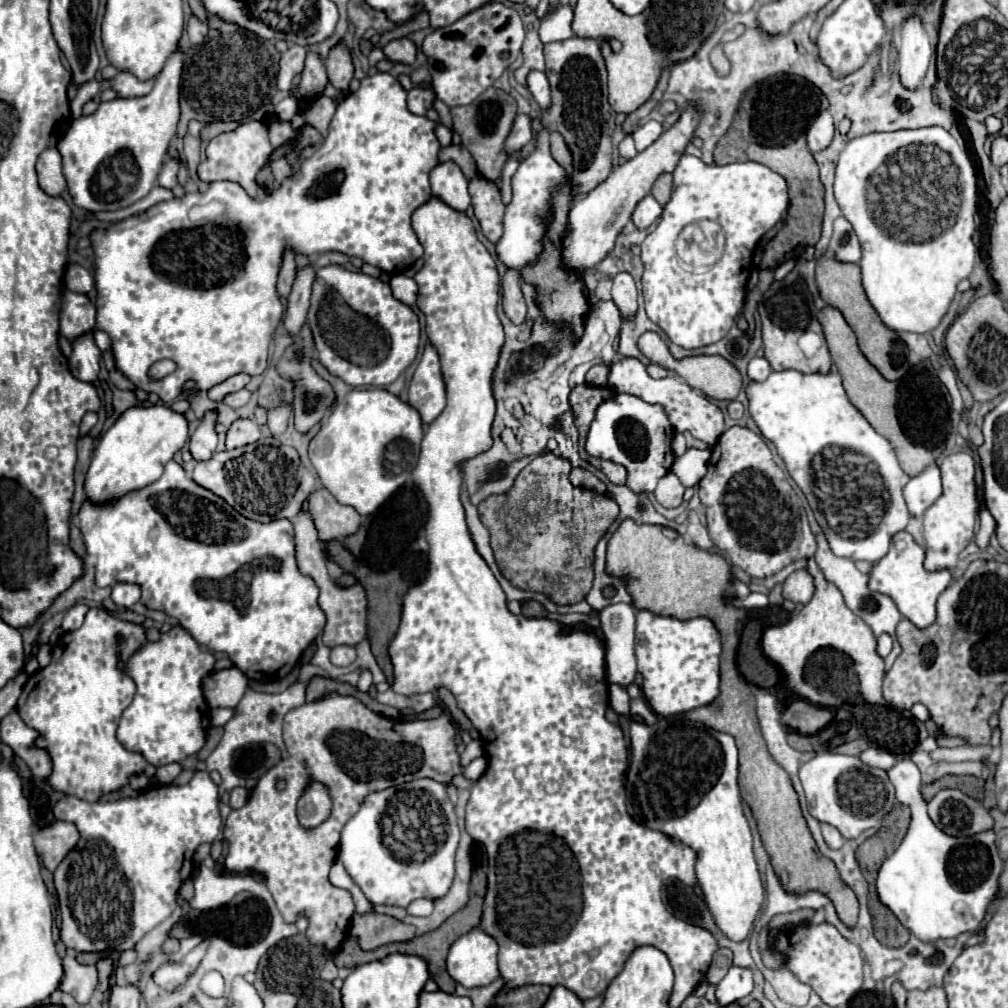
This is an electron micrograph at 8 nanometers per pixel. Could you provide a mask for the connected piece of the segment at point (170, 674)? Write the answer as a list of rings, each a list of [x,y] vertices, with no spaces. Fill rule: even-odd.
[[[179,626],[161,634],[157,642],[141,644],[127,662],[119,662],[119,670],[131,676],[137,686],[135,698],[123,710],[117,726],[117,740],[123,748],[139,752],[153,766],[181,762],[197,754],[205,744],[205,732],[209,728],[209,706],[201,684],[213,672],[213,666],[213,654],[203,652]]]

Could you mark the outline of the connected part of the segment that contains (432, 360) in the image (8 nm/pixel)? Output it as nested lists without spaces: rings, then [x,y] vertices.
[[[427,344],[409,384],[409,404],[415,406],[423,424],[431,424],[445,408],[445,382],[439,368],[437,350]]]

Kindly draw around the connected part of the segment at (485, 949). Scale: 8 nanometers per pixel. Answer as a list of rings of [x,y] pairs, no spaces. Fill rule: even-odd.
[[[481,928],[463,934],[447,956],[449,976],[465,988],[487,986],[499,978],[497,970],[497,942]]]

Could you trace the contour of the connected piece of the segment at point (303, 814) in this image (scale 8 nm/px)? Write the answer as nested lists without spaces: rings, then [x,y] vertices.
[[[313,782],[303,798],[297,804],[297,814],[299,814],[299,822],[303,822],[303,826],[311,828],[317,826],[319,822],[323,822],[327,818],[331,810],[331,800],[329,800],[329,790],[325,786],[319,786],[319,782]]]

